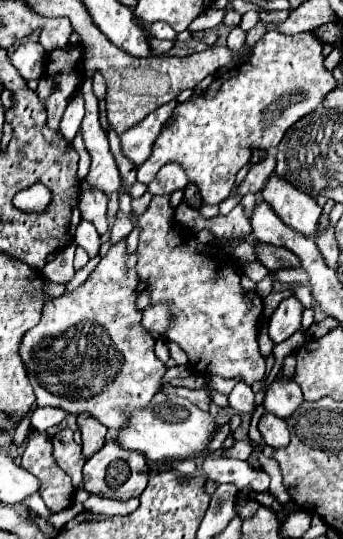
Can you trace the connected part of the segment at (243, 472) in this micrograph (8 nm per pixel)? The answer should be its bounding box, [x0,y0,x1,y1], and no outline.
[203,459,269,493]

